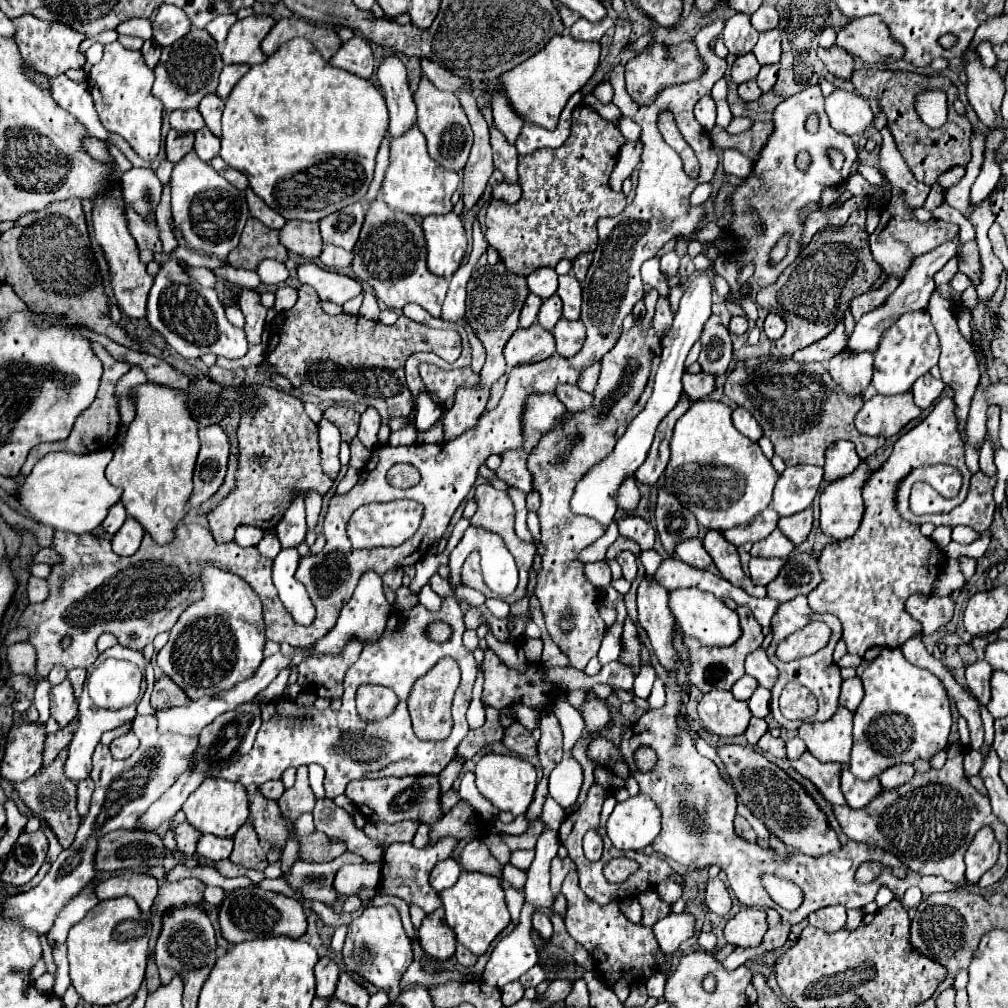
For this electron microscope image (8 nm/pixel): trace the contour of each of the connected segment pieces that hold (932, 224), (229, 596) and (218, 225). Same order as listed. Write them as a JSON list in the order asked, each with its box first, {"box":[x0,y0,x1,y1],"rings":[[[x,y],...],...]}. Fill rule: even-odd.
[{"box":[870,127,958,279],"rings":[[[884,127],[880,131],[882,135],[882,145],[880,145],[880,167],[886,169],[886,177],[892,185],[892,197],[890,201],[882,207],[880,211],[880,223],[876,227],[876,231],[870,235],[870,249],[874,255],[874,261],[888,273],[888,275],[896,275],[898,279],[902,279],[908,271],[908,263],[912,263],[912,259],[916,255],[924,255],[932,249],[936,249],[940,243],[944,243],[944,239],[952,239],[952,235],[958,235],[958,225],[954,223],[946,223],[940,219],[930,219],[926,223],[920,223],[914,217],[914,209],[922,207],[930,187],[916,181],[912,171],[908,169],[906,161],[902,159],[892,133]]]},{"box":[158,565,266,701],"rings":[[[212,565],[206,567],[202,579],[204,579],[204,599],[192,603],[192,607],[188,607],[180,615],[178,623],[170,631],[168,643],[158,653],[160,669],[188,695],[190,701],[196,701],[206,695],[212,697],[220,691],[232,689],[240,681],[250,679],[264,659],[264,643],[266,643],[262,603],[258,595],[252,591],[252,587],[248,587],[244,579]]]},{"box":[172,151,250,259],"rings":[[[190,151],[172,169],[172,215],[176,229],[182,233],[186,245],[206,255],[218,255],[220,259],[238,245],[240,233],[250,217],[244,195],[234,189],[224,177],[220,177],[210,163],[204,163],[194,151]]]}]

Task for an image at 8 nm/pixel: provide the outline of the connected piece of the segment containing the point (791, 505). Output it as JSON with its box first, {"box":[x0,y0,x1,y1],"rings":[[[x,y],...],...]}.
{"box":[772,465,822,515],"rings":[[[794,465],[786,467],[774,487],[772,509],[780,515],[794,515],[812,505],[822,481],[822,467]]]}

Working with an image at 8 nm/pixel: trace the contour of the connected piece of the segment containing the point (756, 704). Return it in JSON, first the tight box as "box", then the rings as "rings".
{"box":[748,687,770,719],"rings":[[[758,687],[754,691],[754,695],[748,699],[748,705],[750,705],[750,711],[754,717],[764,719],[770,713],[770,689]]]}

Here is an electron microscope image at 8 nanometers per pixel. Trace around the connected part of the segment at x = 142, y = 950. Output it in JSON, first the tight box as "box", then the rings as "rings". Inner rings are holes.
{"box":[68,897,152,1005],"rings":[[[132,897],[100,901],[68,933],[70,979],[78,995],[90,1005],[112,1005],[134,995],[146,973],[146,949],[152,925]]]}

